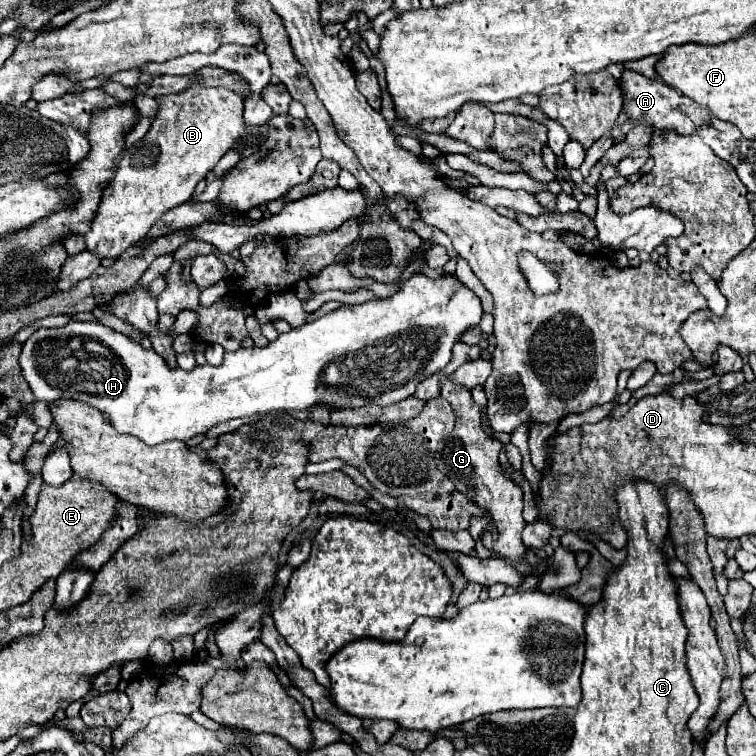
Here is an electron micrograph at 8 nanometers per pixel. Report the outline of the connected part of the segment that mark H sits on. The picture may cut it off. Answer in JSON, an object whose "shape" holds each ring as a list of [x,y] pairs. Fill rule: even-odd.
{"shape":[[[416,272],[390,298],[368,300],[354,306],[340,306],[338,310],[332,310],[318,320],[280,334],[266,348],[254,346],[226,352],[224,362],[218,368],[204,364],[196,366],[190,372],[184,372],[182,368],[170,370],[154,350],[144,350],[128,336],[100,322],[74,320],[70,320],[64,328],[36,330],[22,344],[20,366],[36,400],[44,400],[48,406],[60,398],[82,400],[104,412],[118,432],[134,434],[146,444],[156,446],[168,440],[186,442],[196,434],[206,434],[208,428],[220,422],[240,416],[266,414],[270,410],[292,412],[308,410],[318,404],[326,404],[336,410],[362,408],[368,404],[396,404],[412,396],[422,380],[436,374],[450,362],[454,342],[458,342],[466,330],[478,326],[482,314],[484,312],[480,306],[480,298],[454,274],[444,274],[442,278],[432,280],[422,272]],[[330,364],[336,364],[340,372],[344,370],[342,386],[332,386],[326,380],[326,368]]]}

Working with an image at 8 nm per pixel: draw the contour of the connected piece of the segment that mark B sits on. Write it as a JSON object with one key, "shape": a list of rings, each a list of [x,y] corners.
{"shape":[[[196,86],[182,94],[162,96],[158,116],[152,122],[150,130],[142,140],[138,140],[134,146],[126,150],[122,164],[118,164],[118,174],[114,176],[114,182],[110,182],[110,186],[106,186],[102,194],[92,228],[84,236],[86,252],[100,258],[118,258],[132,244],[146,238],[152,224],[158,222],[168,210],[190,200],[194,186],[202,178],[206,178],[206,174],[218,164],[218,160],[230,148],[234,148],[240,138],[246,138],[252,134],[252,130],[242,120],[242,110],[244,110],[244,98],[226,88]]]}

